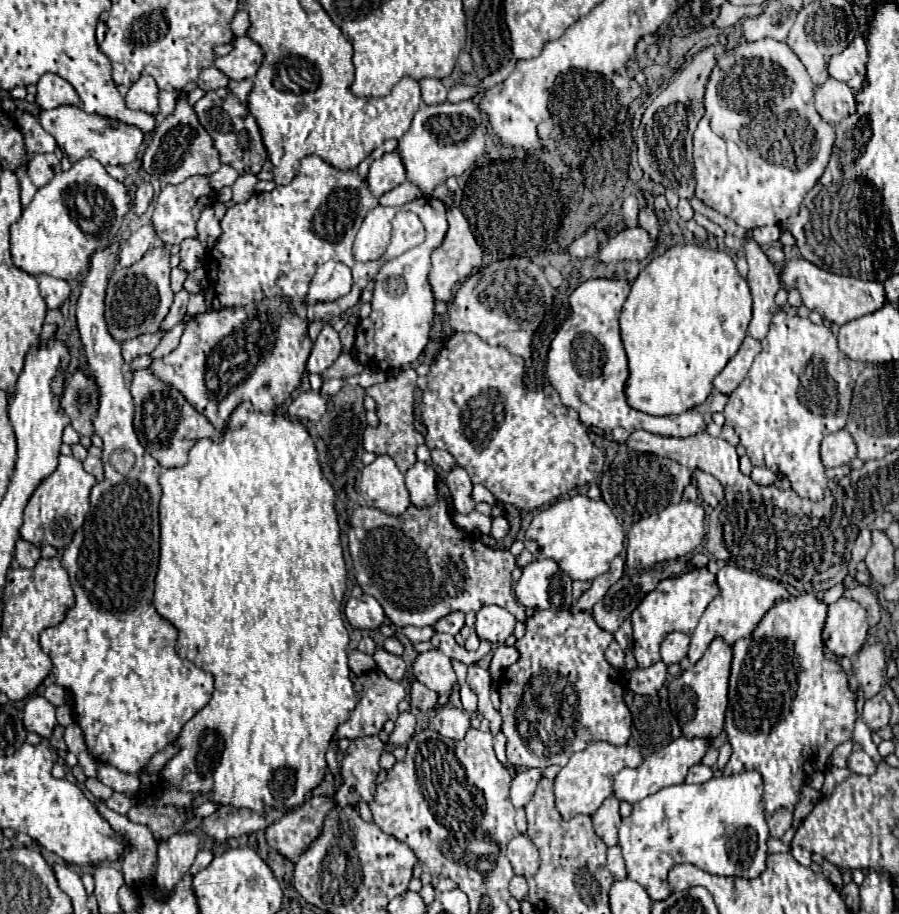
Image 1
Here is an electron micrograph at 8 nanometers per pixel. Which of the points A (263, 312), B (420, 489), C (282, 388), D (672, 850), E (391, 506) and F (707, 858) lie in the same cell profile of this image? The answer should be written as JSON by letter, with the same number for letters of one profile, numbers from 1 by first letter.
{"A":1,"B":2,"C":1,"D":3,"E":4,"F":3}

